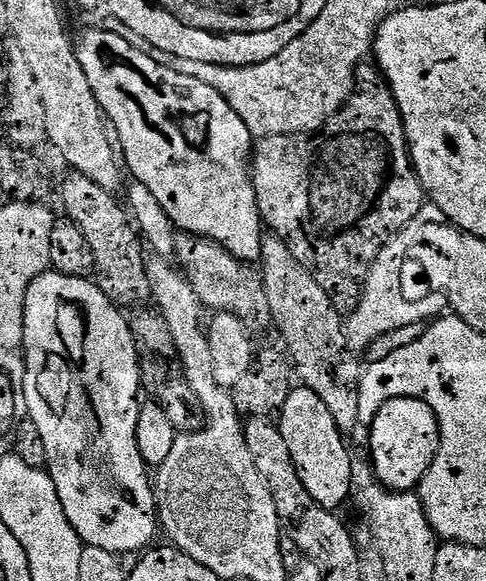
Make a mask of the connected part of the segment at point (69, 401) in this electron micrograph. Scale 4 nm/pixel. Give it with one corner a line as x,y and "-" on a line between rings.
47,270
41,272
35,278
32,286
28,286
26,305
24,306
24,342
22,343
22,351
26,358
24,391
26,393
28,416
34,427
40,430
40,438
44,438
48,471
50,477
56,482
56,490
60,494
60,502
64,506
64,514
68,514
68,522
72,522
72,526
76,530
78,537
82,539
83,545
99,548
100,550
108,550
115,554
138,551
138,553
141,553
155,543
154,535
159,535
160,532
156,488
152,483
151,473
148,471
148,465
141,456
140,446
138,445
138,419
141,417
143,406
143,401
141,399
138,400
138,395
142,392
144,379
139,364
137,342
133,340
131,321
127,317
122,317
121,310
123,311
115,301
99,290
97,283
93,279
81,276
66,276
63,272

